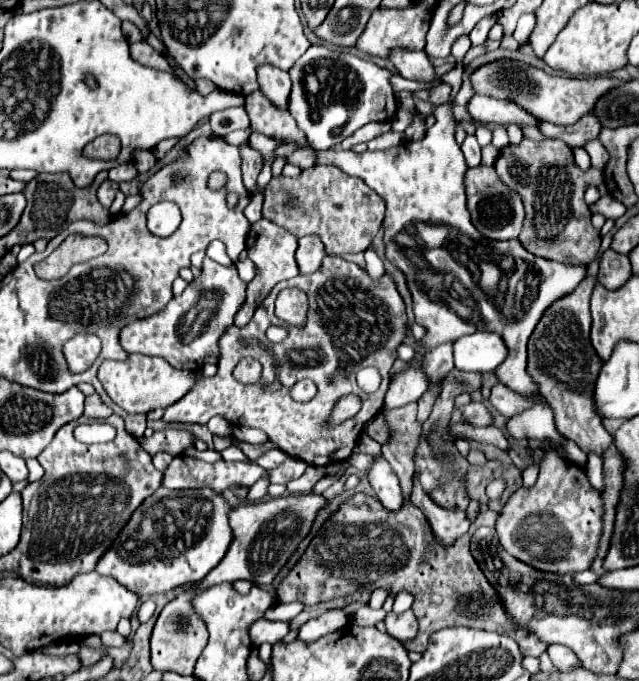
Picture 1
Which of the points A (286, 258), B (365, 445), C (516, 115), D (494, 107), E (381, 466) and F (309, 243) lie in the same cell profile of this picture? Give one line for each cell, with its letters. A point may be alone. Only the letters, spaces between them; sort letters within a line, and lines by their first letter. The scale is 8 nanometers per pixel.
A
B
C D
E
F

